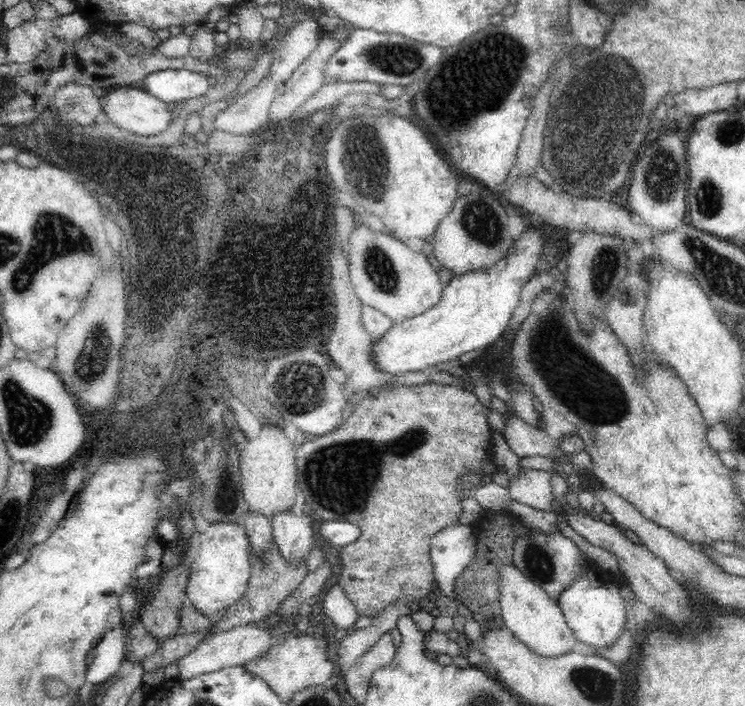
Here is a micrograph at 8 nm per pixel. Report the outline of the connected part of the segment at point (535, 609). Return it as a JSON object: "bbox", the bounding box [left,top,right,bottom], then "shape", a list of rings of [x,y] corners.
{"bbox":[500,565,576,657],"shape":[[[513,565],[500,568],[502,600],[500,603],[501,625],[506,627],[514,639],[526,645],[538,657],[559,657],[572,652],[576,639],[566,624],[559,604],[547,597],[537,584],[525,578]]]}

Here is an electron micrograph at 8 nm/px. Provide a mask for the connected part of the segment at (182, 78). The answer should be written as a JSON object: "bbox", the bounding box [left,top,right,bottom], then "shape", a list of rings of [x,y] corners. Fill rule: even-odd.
{"bbox":[139,69,209,106],"shape":[[[165,69],[146,76],[139,87],[169,106],[199,98],[208,91],[209,84],[206,76],[188,70]]]}

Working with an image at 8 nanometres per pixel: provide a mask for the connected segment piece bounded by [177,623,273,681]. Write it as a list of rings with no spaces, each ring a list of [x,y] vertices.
[[[256,623],[234,627],[227,631],[218,631],[205,638],[183,659],[178,662],[178,681],[190,680],[198,675],[221,671],[230,667],[243,667],[245,664],[259,659],[273,645],[272,636],[266,628],[257,628]]]

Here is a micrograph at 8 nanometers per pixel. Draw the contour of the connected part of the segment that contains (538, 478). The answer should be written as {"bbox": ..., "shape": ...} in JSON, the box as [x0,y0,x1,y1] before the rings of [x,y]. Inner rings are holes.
{"bbox":[508,469,556,513],"shape":[[[521,469],[517,480],[511,480],[508,492],[511,499],[528,507],[552,513],[556,505],[552,494],[552,474],[535,469]]]}

